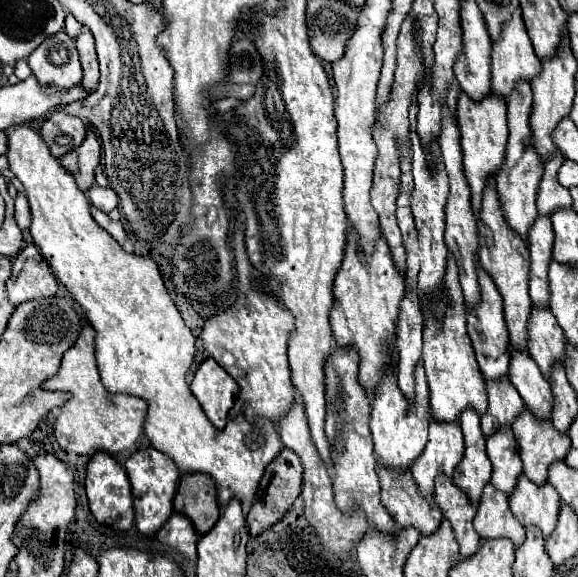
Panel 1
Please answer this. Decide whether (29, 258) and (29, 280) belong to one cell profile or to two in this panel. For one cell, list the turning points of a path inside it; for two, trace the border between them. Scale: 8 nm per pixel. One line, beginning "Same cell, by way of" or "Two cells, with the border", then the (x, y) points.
Same cell, by way of (30, 269)

